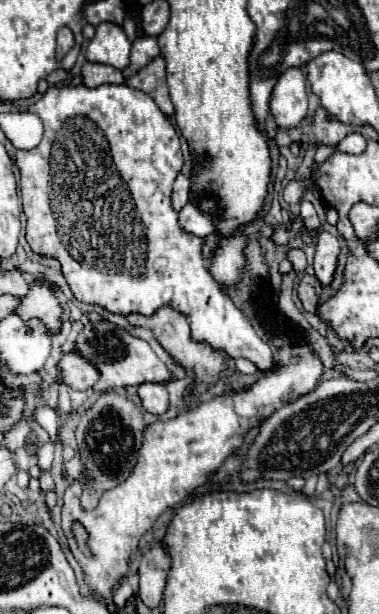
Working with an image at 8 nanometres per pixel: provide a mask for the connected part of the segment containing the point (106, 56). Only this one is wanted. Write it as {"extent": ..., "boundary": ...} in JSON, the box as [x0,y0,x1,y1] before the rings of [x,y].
{"extent":[86,22,130,70],"boundary":[[[114,22],[98,24],[94,38],[86,48],[86,60],[124,70],[130,64],[130,40],[126,38],[122,26]]]}

